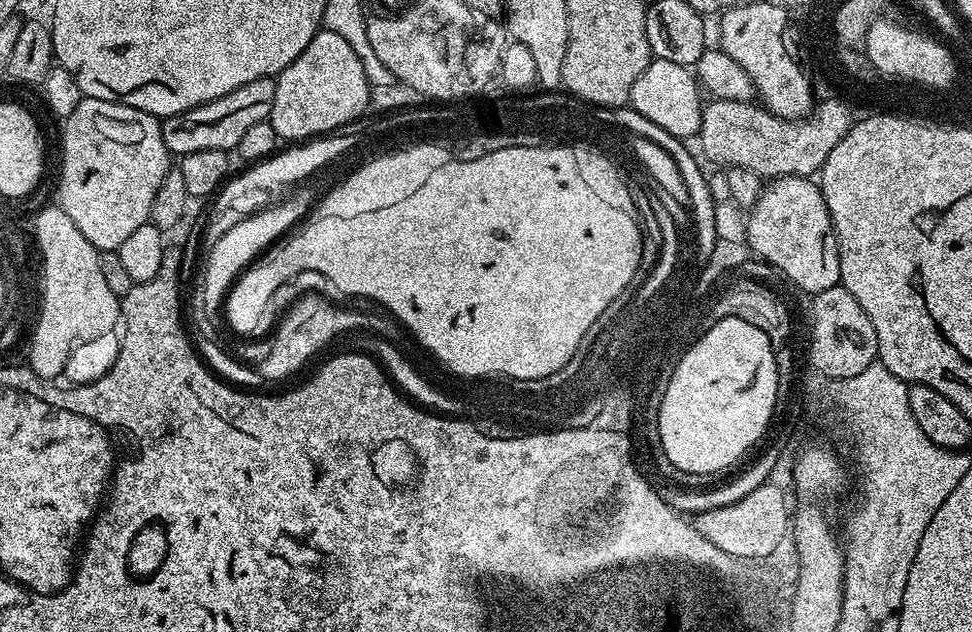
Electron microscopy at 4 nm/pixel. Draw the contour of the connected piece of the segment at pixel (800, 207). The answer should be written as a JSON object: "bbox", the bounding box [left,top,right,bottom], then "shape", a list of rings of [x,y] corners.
{"bbox":[746,176,840,294],"shape":[[[777,176],[771,182],[763,185],[760,197],[756,200],[756,205],[747,213],[747,239],[746,243],[752,248],[753,253],[757,257],[764,259],[768,264],[776,264],[776,268],[793,284],[796,288],[801,288],[807,294],[815,294],[822,290],[830,290],[840,284],[840,255],[838,254],[838,246],[836,245],[836,235],[832,229],[832,219],[830,218],[830,210],[826,210],[826,202],[824,195],[820,193],[820,185],[815,179],[807,176]]]}

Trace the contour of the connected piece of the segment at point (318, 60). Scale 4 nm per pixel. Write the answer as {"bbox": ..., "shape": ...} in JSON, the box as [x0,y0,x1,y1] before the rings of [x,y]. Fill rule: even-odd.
{"bbox":[270,30,374,142],"shape":[[[321,30],[310,38],[306,50],[275,77],[274,106],[270,123],[281,141],[304,142],[335,133],[336,129],[359,121],[368,108],[374,89],[362,70],[358,54],[338,34]]]}

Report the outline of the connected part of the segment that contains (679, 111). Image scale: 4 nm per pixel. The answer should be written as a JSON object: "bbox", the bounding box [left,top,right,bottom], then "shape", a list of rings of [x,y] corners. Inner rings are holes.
{"bbox":[630,58,702,138],"shape":[[[653,58],[644,73],[634,82],[630,106],[642,118],[650,118],[654,126],[662,126],[670,135],[677,138],[695,137],[702,126],[702,89],[696,82],[691,67],[678,62],[666,62]]]}

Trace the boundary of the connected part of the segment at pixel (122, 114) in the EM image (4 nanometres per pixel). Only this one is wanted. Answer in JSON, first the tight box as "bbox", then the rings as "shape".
{"bbox":[58,96,170,252],"shape":[[[89,96],[81,98],[78,107],[74,109],[74,114],[70,114],[62,122],[62,128],[64,128],[64,157],[60,160],[60,186],[58,182],[60,200],[58,200],[58,207],[66,210],[66,214],[70,214],[74,226],[78,226],[78,230],[82,230],[86,242],[90,242],[95,248],[99,248],[101,252],[117,251],[122,246],[122,242],[126,242],[126,237],[129,234],[134,234],[134,230],[138,230],[138,226],[149,223],[152,207],[154,206],[154,194],[158,194],[158,186],[162,186],[162,178],[166,178],[166,174],[170,171],[170,164],[168,164],[170,153],[166,142],[162,138],[160,125],[161,121],[157,117],[146,114],[134,106],[126,106],[109,100],[99,100]]]}

